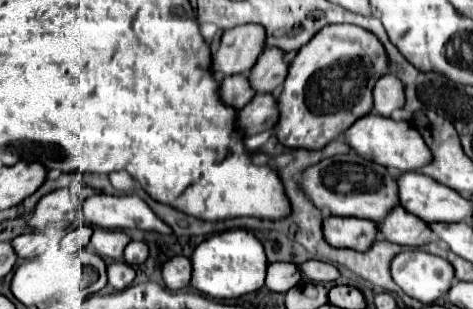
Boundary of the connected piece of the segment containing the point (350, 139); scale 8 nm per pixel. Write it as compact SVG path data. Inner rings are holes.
M367 113L359 117L345 133L343 133L345 143L355 151L357 155L383 165L387 169L399 169L401 173L405 171L417 171L421 165L429 163L429 147L425 145L423 137L417 133L417 129L409 121L393 121L389 117L381 117L375 113Z

